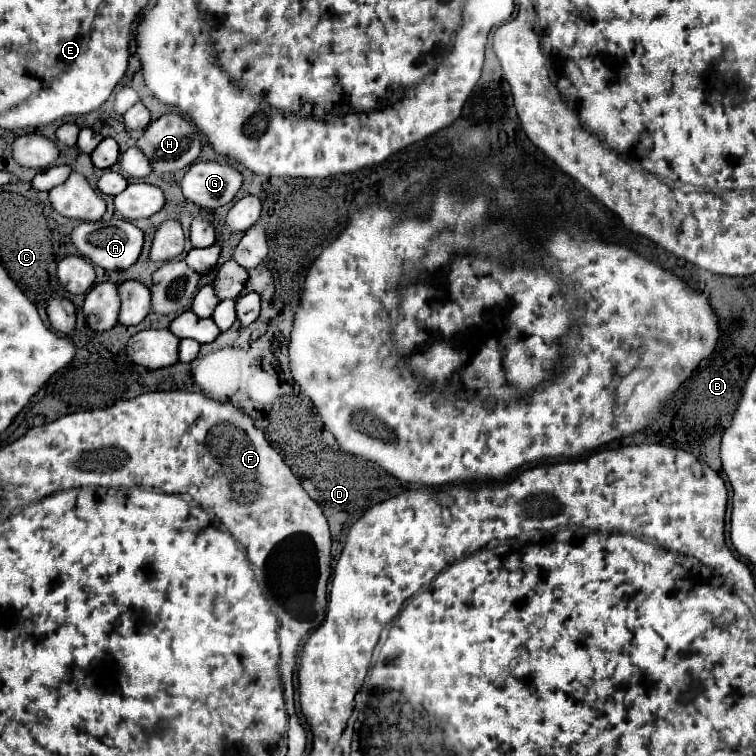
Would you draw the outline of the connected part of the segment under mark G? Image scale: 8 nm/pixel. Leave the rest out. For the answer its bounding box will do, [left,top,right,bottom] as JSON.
[180,161,242,209]

